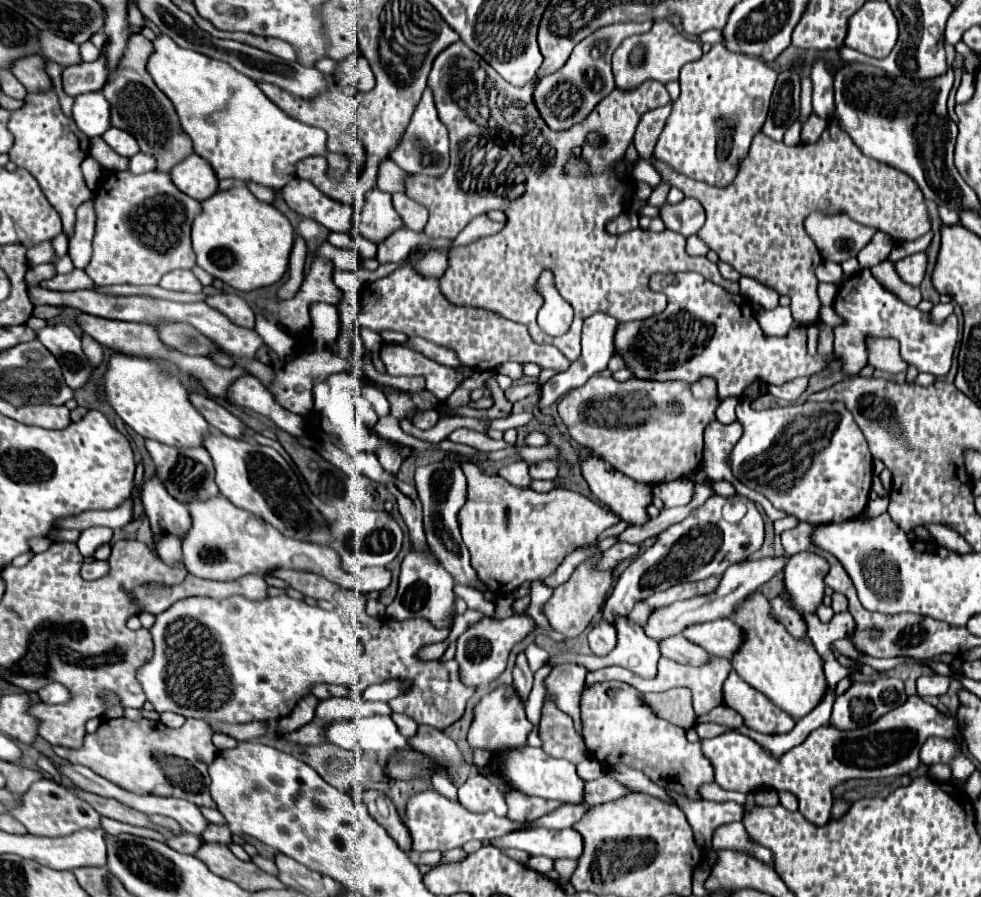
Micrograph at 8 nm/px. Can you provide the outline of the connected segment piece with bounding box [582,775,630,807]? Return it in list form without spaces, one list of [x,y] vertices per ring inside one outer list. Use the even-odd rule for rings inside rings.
[[[604,775],[604,777],[600,777],[596,781],[588,781],[584,785],[584,799],[582,799],[582,803],[590,805],[590,807],[596,807],[596,805],[602,805],[606,801],[620,799],[626,793],[630,793],[630,791],[624,789],[620,783],[616,785],[616,781],[612,781],[608,775]]]

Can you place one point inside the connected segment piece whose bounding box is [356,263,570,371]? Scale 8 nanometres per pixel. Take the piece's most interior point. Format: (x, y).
(405, 301)

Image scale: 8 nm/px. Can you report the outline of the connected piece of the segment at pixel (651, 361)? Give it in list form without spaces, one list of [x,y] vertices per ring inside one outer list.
[[[698,273],[662,275],[662,293],[668,295],[668,307],[662,313],[652,315],[644,321],[618,323],[618,329],[614,335],[614,353],[620,351],[620,355],[624,355],[624,363],[628,363],[628,369],[632,371],[632,377],[636,379],[658,379],[658,381],[680,379],[686,383],[696,383],[702,377],[712,377],[718,389],[722,391],[718,393],[718,399],[722,401],[726,397],[740,399],[742,393],[754,381],[764,381],[766,385],[782,385],[796,377],[814,375],[826,369],[832,361],[836,361],[834,353],[808,355],[804,323],[794,323],[794,327],[784,337],[764,335],[750,307],[750,301],[746,301],[742,295],[728,293],[724,287],[710,283]]]

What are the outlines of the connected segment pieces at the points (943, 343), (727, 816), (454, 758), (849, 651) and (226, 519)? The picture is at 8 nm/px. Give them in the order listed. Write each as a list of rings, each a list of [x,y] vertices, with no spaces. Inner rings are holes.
[[[864,269],[856,275],[852,275],[842,287],[838,289],[838,295],[834,299],[836,313],[846,321],[846,325],[834,329],[834,349],[844,365],[846,373],[856,375],[862,371],[862,367],[868,361],[864,339],[868,335],[872,337],[894,337],[900,341],[902,359],[910,365],[916,365],[918,371],[930,373],[934,377],[944,377],[950,371],[952,355],[958,341],[958,321],[956,315],[950,315],[944,325],[934,325],[928,319],[928,313],[918,311],[916,307],[910,307],[896,299],[890,291],[886,291],[870,273],[870,269]]]
[[[670,789],[666,791],[676,801],[676,805],[684,811],[694,831],[696,845],[704,851],[712,849],[712,835],[720,825],[742,819],[742,807],[734,801],[714,803],[714,801],[704,801],[704,799],[684,799],[684,795],[676,791]]]
[[[418,725],[418,731],[412,737],[408,737],[408,743],[414,749],[424,751],[428,757],[436,759],[450,773],[450,779],[456,787],[460,787],[468,779],[468,773],[470,773],[468,763],[464,761],[456,743],[440,729]]]
[[[846,637],[846,639],[840,639],[840,641],[836,641],[834,643],[834,647],[842,653],[842,655],[848,655],[848,657],[852,657],[852,659],[856,659],[856,657],[862,657],[856,649],[854,649],[854,645],[852,645],[852,641]]]
[[[216,495],[212,499],[206,499],[204,503],[188,503],[188,509],[192,517],[192,527],[188,529],[188,535],[184,535],[182,539],[182,557],[188,573],[196,577],[232,581],[248,573],[266,575],[274,567],[306,571],[310,569],[342,589],[360,593],[358,577],[363,573],[364,576],[361,577],[365,577],[368,567],[364,567],[357,576],[344,573],[340,567],[340,557],[330,547],[280,535],[276,527],[264,523],[258,515],[252,515],[250,511],[232,505],[228,499],[224,499],[224,495]]]

